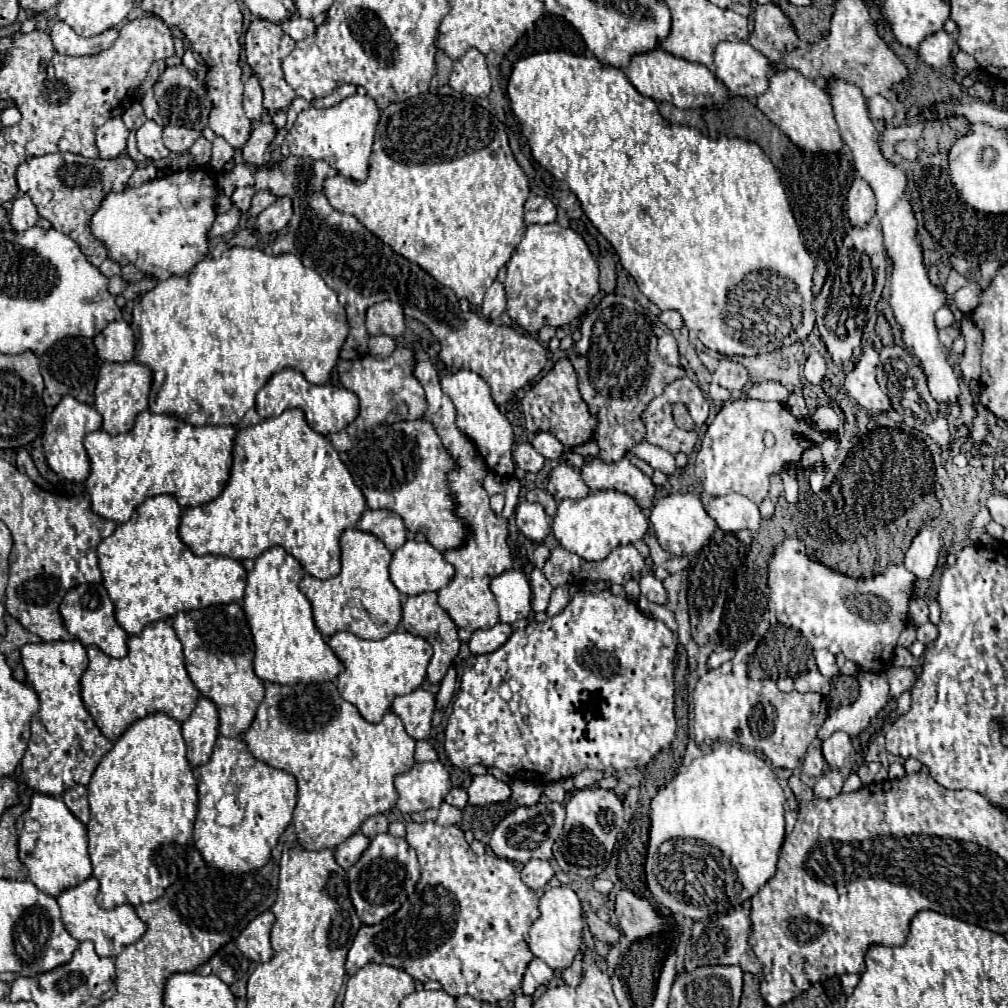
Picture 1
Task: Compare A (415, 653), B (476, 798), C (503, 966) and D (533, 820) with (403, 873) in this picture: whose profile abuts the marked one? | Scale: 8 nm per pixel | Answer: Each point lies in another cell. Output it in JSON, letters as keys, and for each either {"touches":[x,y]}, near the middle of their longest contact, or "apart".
{"A":"apart","B":"apart","C":{"touches":[418,862]},"D":"apart"}

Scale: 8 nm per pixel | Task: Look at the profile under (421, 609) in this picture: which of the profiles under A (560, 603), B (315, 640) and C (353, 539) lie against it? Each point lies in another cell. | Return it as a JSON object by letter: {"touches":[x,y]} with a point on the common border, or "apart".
{"A":"apart","B":"apart","C":{"touches":[401,612]}}

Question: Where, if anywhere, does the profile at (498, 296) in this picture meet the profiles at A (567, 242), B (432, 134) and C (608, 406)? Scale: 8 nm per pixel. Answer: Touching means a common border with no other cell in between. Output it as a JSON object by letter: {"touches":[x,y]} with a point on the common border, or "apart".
{"A":{"touches":[505,296]},"B":{"touches":[485,292]},"C":"apart"}

